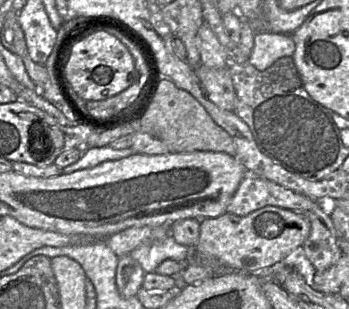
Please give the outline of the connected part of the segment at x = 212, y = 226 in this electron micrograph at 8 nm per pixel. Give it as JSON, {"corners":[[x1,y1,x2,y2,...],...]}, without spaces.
{"corners":[[275,206,263,207,247,216,224,213,217,218,206,218,200,221,199,241,195,249,203,255,209,255,230,266,237,272,252,273,273,266,299,252,309,236,310,229,310,222,303,215]]}

